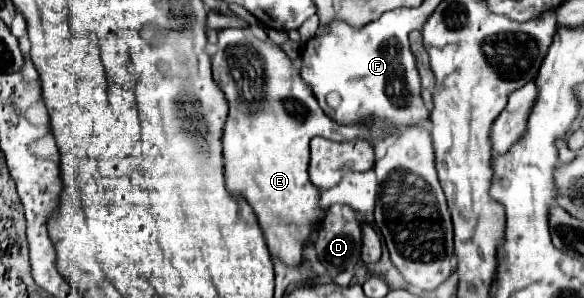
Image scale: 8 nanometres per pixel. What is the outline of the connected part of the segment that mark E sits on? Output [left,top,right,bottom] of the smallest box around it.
[212,32,370,266]

